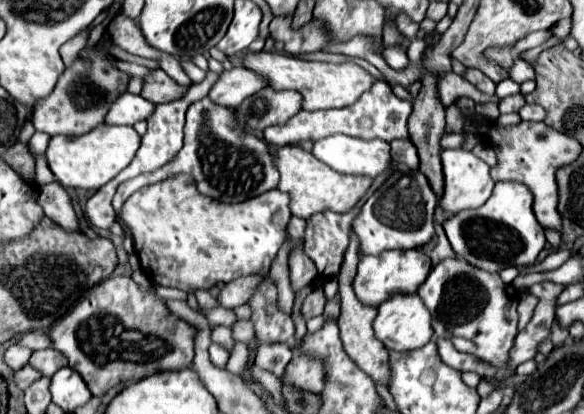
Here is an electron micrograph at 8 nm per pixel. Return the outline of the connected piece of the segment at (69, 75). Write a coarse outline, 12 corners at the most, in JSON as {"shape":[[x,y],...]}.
{"shape":[[103,42],[85,48],[37,100],[37,132],[85,134],[103,124],[129,76]]}

